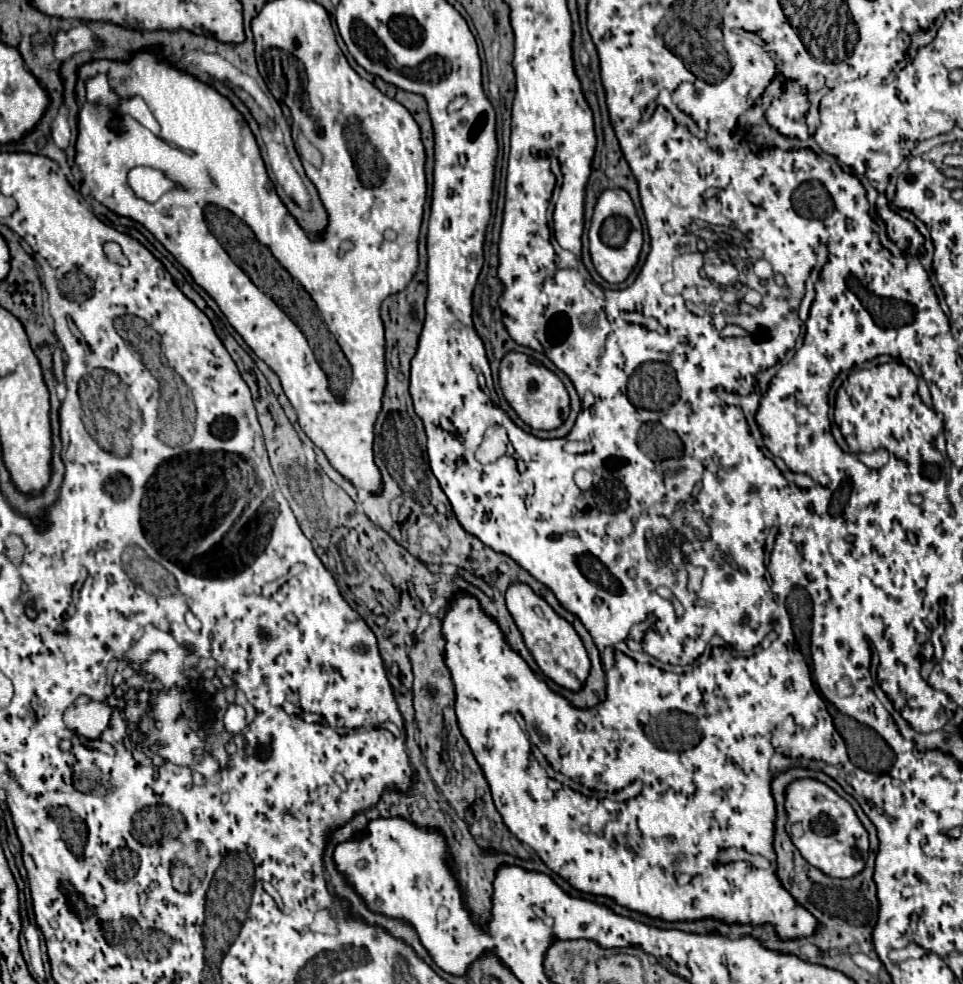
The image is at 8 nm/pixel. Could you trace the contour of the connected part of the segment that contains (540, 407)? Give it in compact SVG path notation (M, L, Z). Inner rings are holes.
M508 352L500 362L500 388L508 404L516 410L516 414L536 430L552 430L558 428L570 412L570 398L562 384L562 380L542 366L540 362L532 360L522 352Z

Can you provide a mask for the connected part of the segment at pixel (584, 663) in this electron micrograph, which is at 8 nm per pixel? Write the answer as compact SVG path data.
M514 582L508 586L506 604L508 604L508 610L510 610L516 626L520 628L520 632L524 636L528 650L532 652L536 664L540 666L540 670L548 678L552 678L556 684L560 684L568 690L580 690L582 684L586 682L586 676L590 670L590 660L588 660L588 654L586 654L576 630L564 618L558 618L558 614L554 614L552 606L542 596L534 594L534 590L530 590L530 586L522 586L522 582Z

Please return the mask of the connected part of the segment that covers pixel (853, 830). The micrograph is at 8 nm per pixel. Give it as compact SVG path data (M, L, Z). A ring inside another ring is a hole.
M798 778L786 786L784 810L788 814L786 830L804 860L832 878L850 878L858 874L868 858L868 832L852 806L824 782Z

